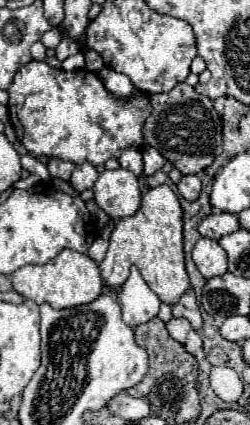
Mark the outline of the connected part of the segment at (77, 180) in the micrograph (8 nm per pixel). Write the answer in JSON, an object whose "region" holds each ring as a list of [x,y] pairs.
{"region":[[[82,163],[82,165],[76,165],[72,177],[70,177],[70,185],[78,191],[84,191],[84,189],[90,189],[98,179],[98,171],[92,163]]]}

